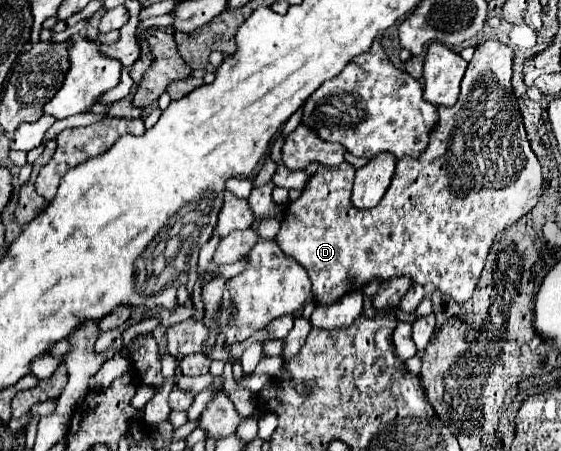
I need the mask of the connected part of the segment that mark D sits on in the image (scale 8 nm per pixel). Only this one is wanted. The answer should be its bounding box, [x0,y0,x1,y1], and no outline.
[276,41,542,303]

